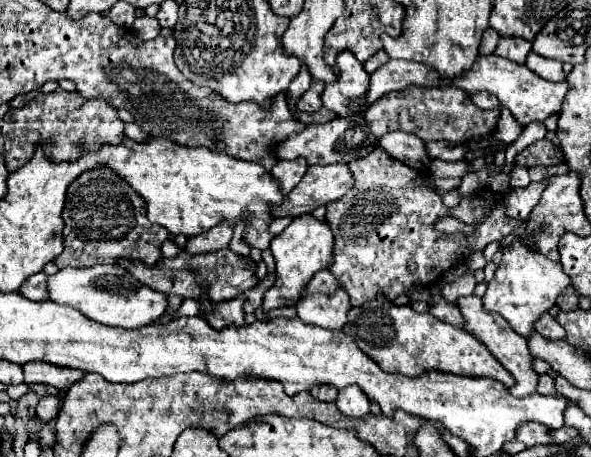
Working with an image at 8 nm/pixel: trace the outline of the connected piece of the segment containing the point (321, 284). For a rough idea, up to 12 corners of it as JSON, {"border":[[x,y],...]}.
{"border":[[329,269],[307,281],[307,293],[333,293],[339,281]]}

